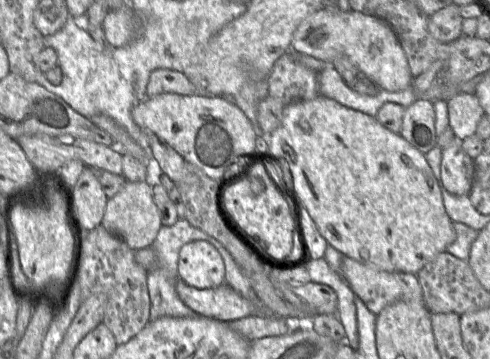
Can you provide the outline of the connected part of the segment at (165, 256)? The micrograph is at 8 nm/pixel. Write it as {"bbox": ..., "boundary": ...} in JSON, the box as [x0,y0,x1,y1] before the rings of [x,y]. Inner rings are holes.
{"bbox":[147,219,218,322],"boundary":[[[178,219],[177,222],[170,227],[161,226],[158,235],[151,246],[157,256],[157,266],[147,274],[147,287],[150,298],[149,322],[156,321],[162,317],[194,318],[200,316],[180,300],[175,289],[175,283],[177,279],[179,279],[178,259],[180,250],[183,245],[199,240],[207,241],[215,248],[218,245],[218,241],[215,238],[209,236],[200,229],[195,228],[186,219]]]}

